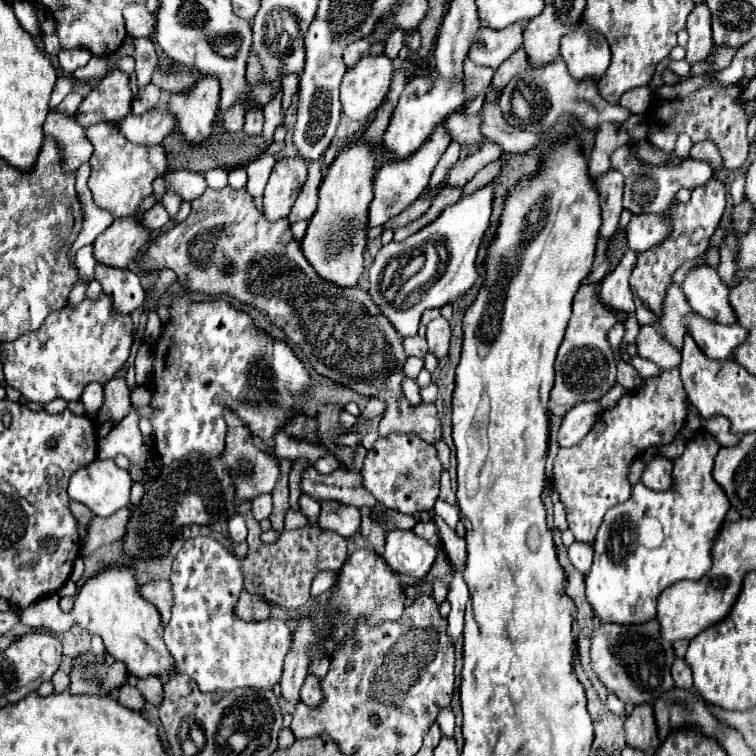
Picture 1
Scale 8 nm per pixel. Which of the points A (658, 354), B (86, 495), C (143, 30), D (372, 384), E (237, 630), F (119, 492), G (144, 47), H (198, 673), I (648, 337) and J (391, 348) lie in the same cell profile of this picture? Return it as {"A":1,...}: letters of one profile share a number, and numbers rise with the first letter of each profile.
{"A":1,"B":2,"C":3,"D":4,"E":5,"F":2,"G":6,"H":5,"I":1,"J":4}

